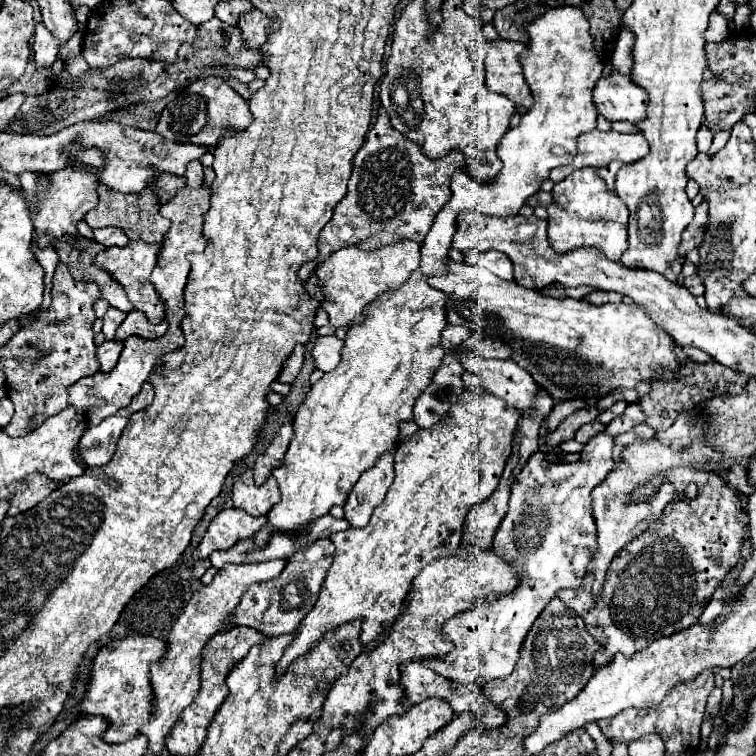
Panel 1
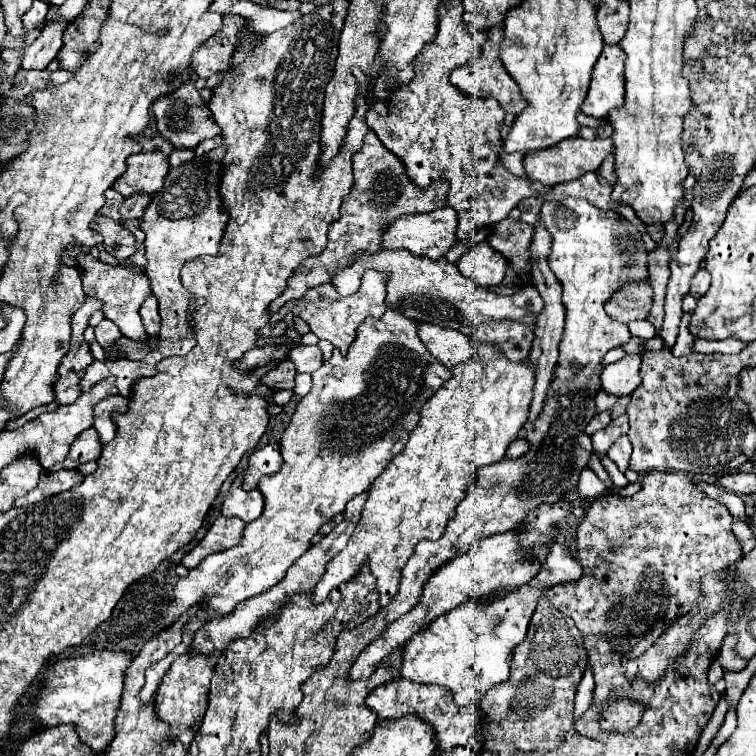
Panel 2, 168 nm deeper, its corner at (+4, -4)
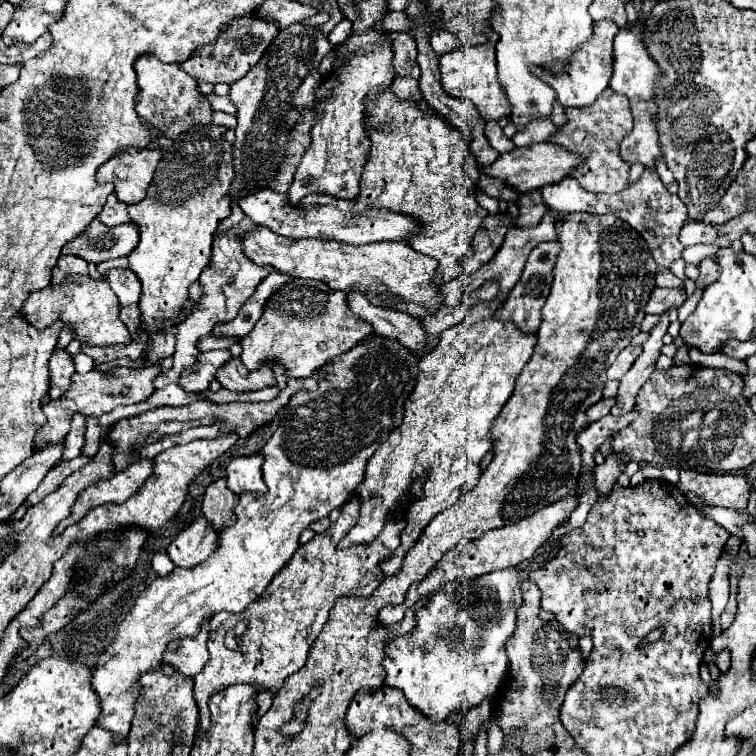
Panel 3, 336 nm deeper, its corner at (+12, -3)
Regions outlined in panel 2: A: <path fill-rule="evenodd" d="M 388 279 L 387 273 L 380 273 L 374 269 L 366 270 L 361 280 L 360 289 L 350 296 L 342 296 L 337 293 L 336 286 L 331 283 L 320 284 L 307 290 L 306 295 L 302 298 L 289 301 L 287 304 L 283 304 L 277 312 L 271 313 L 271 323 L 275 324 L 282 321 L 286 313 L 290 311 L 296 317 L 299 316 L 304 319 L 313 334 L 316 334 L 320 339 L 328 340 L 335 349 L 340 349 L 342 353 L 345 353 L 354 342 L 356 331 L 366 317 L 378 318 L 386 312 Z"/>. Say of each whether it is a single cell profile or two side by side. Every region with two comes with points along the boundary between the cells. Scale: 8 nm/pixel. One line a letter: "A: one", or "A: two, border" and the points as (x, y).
A: one

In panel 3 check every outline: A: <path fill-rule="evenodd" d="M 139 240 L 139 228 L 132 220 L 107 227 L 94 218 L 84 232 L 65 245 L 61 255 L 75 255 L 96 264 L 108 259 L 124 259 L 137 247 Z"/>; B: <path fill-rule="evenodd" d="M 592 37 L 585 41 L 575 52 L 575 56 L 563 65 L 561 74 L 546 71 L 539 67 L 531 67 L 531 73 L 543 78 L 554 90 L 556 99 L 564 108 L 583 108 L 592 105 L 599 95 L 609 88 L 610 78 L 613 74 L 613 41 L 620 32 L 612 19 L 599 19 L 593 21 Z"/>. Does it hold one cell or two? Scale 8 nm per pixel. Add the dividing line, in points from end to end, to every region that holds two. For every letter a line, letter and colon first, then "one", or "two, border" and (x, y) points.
A: one
B: one

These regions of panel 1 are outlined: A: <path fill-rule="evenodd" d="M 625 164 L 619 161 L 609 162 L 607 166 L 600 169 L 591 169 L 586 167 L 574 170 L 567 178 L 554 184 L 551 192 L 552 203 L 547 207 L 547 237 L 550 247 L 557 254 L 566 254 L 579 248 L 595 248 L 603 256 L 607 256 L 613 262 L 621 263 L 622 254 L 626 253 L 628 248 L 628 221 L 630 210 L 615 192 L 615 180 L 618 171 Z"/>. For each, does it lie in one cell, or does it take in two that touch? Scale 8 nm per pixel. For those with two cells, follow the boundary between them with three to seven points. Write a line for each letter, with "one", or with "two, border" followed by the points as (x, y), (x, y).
A: two, border (597, 169), (596, 174), (603, 182), (604, 187), (614, 191)

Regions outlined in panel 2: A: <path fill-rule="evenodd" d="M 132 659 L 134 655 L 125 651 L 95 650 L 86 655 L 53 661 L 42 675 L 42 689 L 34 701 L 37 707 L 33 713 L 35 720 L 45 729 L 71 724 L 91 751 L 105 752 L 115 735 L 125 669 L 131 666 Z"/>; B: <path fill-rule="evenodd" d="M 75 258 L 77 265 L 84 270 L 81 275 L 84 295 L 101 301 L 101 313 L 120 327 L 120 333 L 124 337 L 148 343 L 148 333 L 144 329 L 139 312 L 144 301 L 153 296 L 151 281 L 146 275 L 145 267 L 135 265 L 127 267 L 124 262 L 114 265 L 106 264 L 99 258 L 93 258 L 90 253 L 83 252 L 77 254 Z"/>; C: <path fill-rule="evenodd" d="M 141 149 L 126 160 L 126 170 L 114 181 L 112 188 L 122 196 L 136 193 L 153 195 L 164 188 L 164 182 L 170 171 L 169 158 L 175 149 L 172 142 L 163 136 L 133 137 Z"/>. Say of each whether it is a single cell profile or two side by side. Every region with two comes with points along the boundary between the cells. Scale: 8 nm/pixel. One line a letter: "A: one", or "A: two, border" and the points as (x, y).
A: one
B: one
C: one

